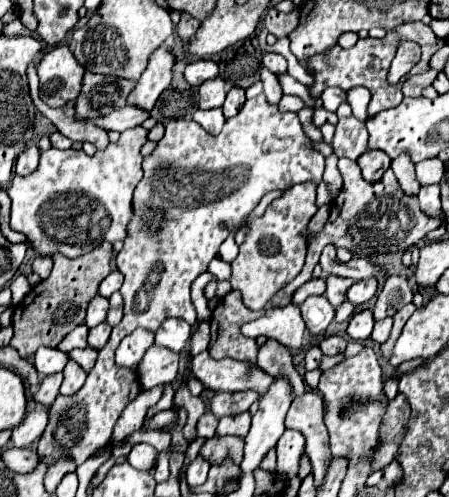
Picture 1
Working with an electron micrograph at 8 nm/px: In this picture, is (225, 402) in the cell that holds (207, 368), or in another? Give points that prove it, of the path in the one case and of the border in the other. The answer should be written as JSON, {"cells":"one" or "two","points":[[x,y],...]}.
{"cells":"two","points":[[215,392],[236,394],[237,392],[248,392],[249,390],[253,390],[253,392],[257,392],[259,398]]}

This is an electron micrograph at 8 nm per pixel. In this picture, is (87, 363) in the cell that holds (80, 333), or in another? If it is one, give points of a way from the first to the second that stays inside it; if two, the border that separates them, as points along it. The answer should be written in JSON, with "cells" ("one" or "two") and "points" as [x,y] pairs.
{"cells":"two","points":[[68,354],[70,353],[70,351],[76,350],[77,348],[83,349],[89,346]]}

